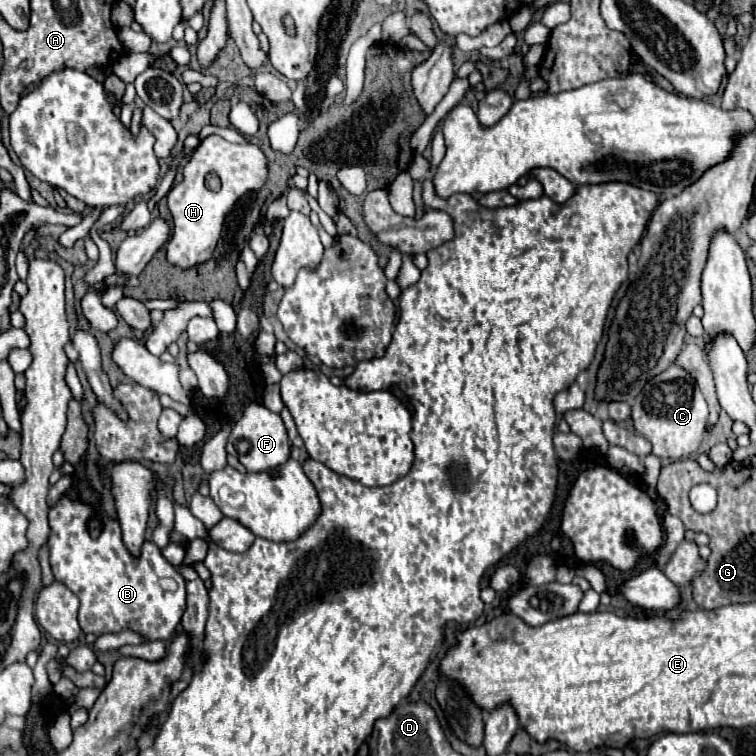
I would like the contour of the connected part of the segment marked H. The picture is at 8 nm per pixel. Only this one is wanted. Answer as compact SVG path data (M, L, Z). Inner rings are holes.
M209 135L197 147L193 159L183 167L185 179L175 185L167 199L173 215L173 235L167 243L167 261L183 269L205 263L219 241L227 213L235 207L241 195L263 187L267 177L265 155L257 145L251 143L229 143L219 135ZM215 173L221 181L219 191L211 191L205 185L205 177Z

